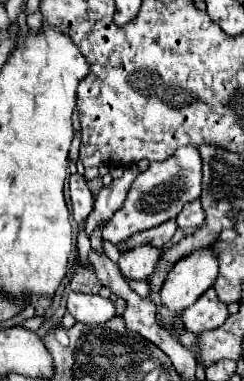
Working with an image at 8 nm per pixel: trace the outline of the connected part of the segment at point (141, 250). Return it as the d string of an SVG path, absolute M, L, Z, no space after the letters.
M133 247L121 255L119 269L131 279L147 279L153 273L159 255L159 247Z

